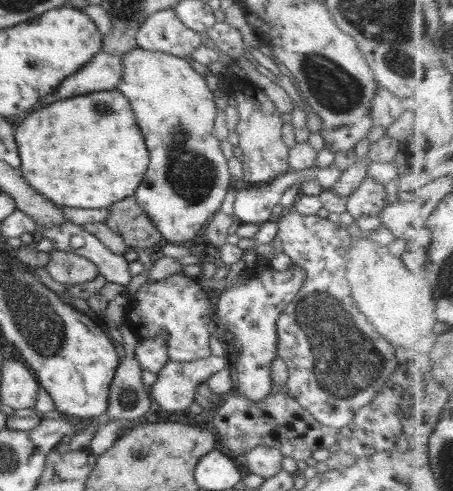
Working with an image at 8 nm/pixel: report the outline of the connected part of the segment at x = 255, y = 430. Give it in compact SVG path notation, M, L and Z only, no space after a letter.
M281 391L272 392L260 401L253 402L250 398L236 392L223 397L220 407L214 410L212 417L215 436L221 445L238 455L260 447L274 447L282 456L294 460L307 460L318 449L330 448L337 444L339 429L328 427L304 409L297 401Z

